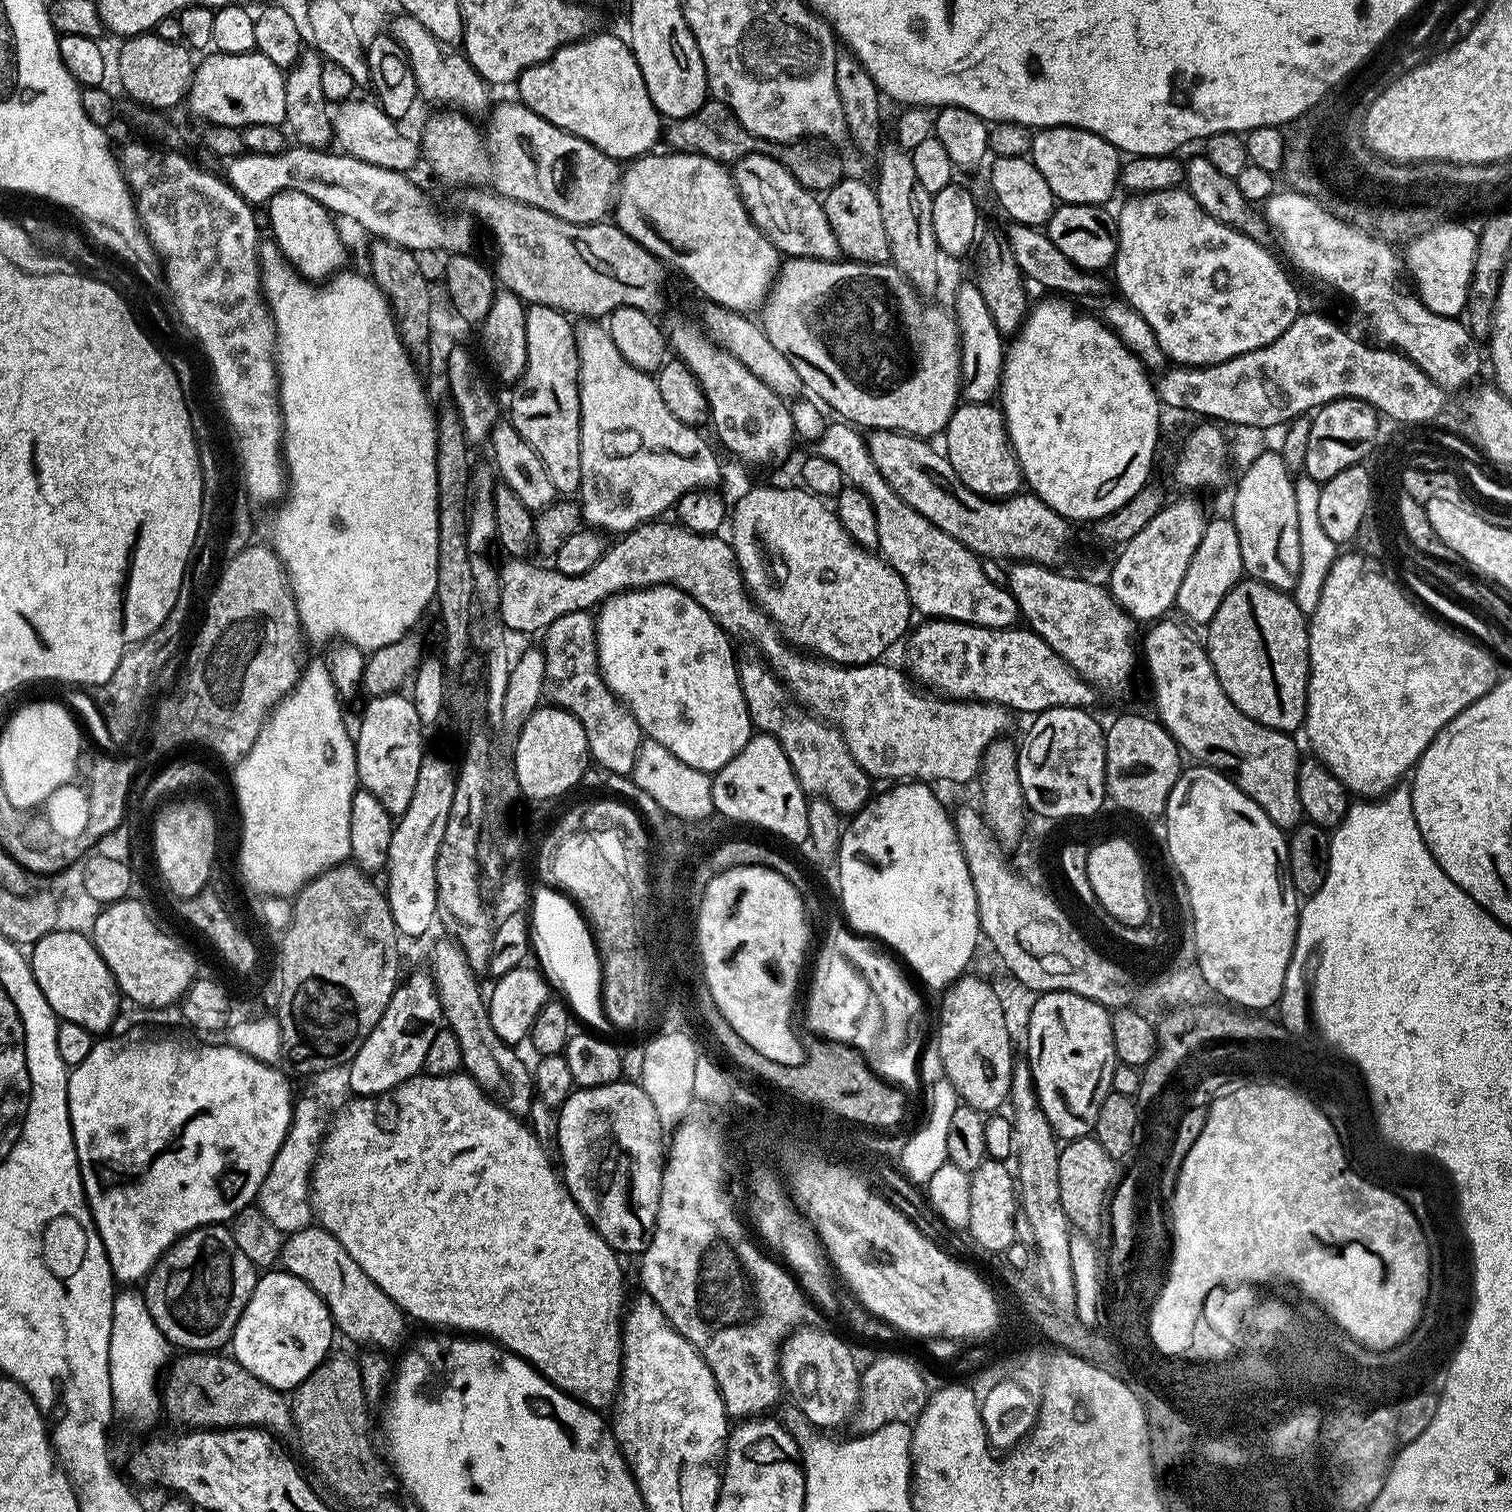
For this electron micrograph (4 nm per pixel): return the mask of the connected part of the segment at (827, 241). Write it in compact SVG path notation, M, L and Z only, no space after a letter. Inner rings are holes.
M763 151L751 152L734 164L731 169L732 180L742 198L748 217L754 222L757 230L773 244L777 252L788 258L806 260L834 260L841 255L838 240L830 230L830 222L824 213L824 205L812 192L804 189L796 180L791 167L782 163L777 157Z

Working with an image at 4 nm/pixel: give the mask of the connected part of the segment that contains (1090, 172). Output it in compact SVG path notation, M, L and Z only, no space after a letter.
M1042 128L1032 137L1030 159L1038 166L1053 197L1066 204L1107 205L1120 184L1122 153L1098 134L1081 128Z

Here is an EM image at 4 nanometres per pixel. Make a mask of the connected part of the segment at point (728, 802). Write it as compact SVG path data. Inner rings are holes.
M767 734L753 735L742 750L726 766L712 776L712 807L728 820L765 828L792 844L809 839L807 824L808 800L796 781L794 770L782 746Z

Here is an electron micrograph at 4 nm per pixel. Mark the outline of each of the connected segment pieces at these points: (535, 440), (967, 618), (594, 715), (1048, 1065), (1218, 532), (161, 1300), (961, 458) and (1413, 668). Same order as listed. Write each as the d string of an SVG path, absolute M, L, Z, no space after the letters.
M542 302L531 305L528 313L527 338L531 363L536 363L536 389L529 396L520 396L513 402L510 423L526 442L530 442L538 458L542 458L542 466L546 466L546 474L550 474L550 482L557 493L576 494L582 478L578 379L581 366L574 324L565 313L547 308Z
M836 422L840 424L829 423L825 427L824 435L820 438L818 444L819 455L830 458L838 470L842 470L847 483L855 488L860 488L870 498L873 506L876 508L876 517L878 518L878 538L880 539L879 551L883 559L887 560L891 568L900 575L902 582L908 591L908 601L911 602L913 609L917 613L925 612L928 618L943 618L946 620L960 620L963 624L976 624L985 630L995 630L997 628L1012 628L1015 620L1021 619L1020 607L1018 602L1012 597L1007 587L990 582L984 573L984 564L981 557L969 548L963 548L950 534L938 530L934 522L922 518L890 486L882 474L878 474L878 468L868 457L868 446L861 433L855 427L846 422Z
M571 612L542 633L544 691L551 703L568 712L586 732L588 755L605 773L627 777L640 753L642 733L638 722L604 685L596 662L596 627L588 612Z
M1046 992L1035 997L1036 1005L1032 1008L1032 1013L1028 1016L1028 1024L1026 1023L1026 1031L1028 1034L1028 1042L1026 1045L1026 1055L1030 1066L1032 1067L1032 1082L1036 1085L1036 1098L1040 1101L1042 1110L1046 1114L1046 1118L1050 1122L1052 1131L1056 1133L1061 1141L1081 1140L1083 1136L1092 1136L1096 1119L1098 1118L1098 1110L1102 1106L1102 1102L1107 1098L1108 1093L1112 1091L1112 1075L1117 1066L1116 1051L1114 1050L1114 1038L1112 1037L1112 1018L1109 1009L1100 1005L1090 998L1080 997L1076 993L1070 992Z
M1209 519L1204 525L1202 542L1198 542L1198 550L1194 550L1190 566L1186 566L1186 578L1182 578L1182 586L1178 586L1175 607L1180 608L1185 621L1193 620L1206 626L1214 618L1218 606L1222 606L1222 598L1226 598L1229 590L1240 583L1244 575L1242 548L1238 546L1238 534L1231 519Z
M206 1224L181 1236L176 1243L164 1251L164 1255L153 1265L142 1284L142 1295L150 1318L162 1330L169 1345L176 1344L180 1350L191 1350L193 1353L211 1353L227 1345L232 1338L232 1331L244 1313L244 1307L252 1297L252 1291L258 1279L258 1269L238 1250L231 1231L224 1224Z
M961 403L952 411L952 417L948 420L942 433L942 439L944 439L943 451L947 455L950 466L954 466L954 474L958 474L958 478L962 478L962 482L970 490L989 498L1007 498L1015 496L1021 491L1020 463L1016 460L1016 456L1012 452L1012 443L1008 440L1004 413L995 403Z
M1340 554L1333 561L1325 576L1325 581L1322 582L1322 590L1316 609L1310 613L1308 620L1308 709L1304 715L1302 732L1308 735L1308 744L1316 751L1314 753L1315 759L1323 764L1349 793L1355 794L1357 792L1360 795L1357 797L1360 798L1366 798L1362 796L1378 796L1374 798L1380 798L1391 793L1403 781L1400 779L1404 775L1405 779L1415 769L1420 755L1427 750L1430 742L1434 742L1436 735L1455 716L1462 714L1462 710L1469 708L1475 700L1485 696L1496 685L1498 682L1498 675L1496 676L1498 660L1489 649L1477 644L1467 635L1461 634L1459 636L1458 633L1451 632L1446 625L1439 624L1434 618L1436 616L1429 614L1419 603L1414 602L1413 597L1399 583L1396 585L1394 581L1387 580L1378 569L1371 568L1372 564L1364 556L1351 555Z

